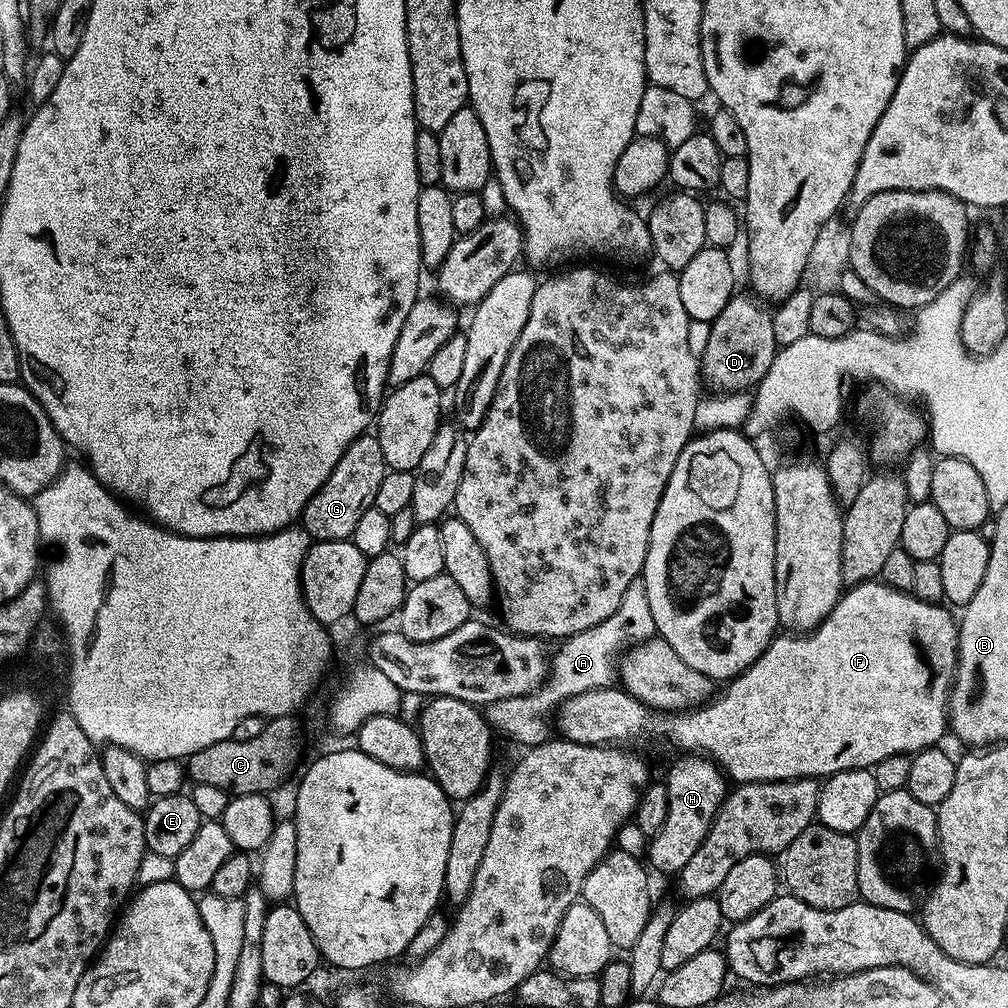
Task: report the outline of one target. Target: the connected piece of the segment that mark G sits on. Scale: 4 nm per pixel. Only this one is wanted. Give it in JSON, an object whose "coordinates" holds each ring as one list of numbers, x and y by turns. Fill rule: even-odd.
{"coordinates":[[365,434,350,442,346,454,338,458,338,466,334,466,330,478,322,482,314,498,310,498,304,507,302,526,313,541,349,539,361,521,362,514,374,507,385,471,382,446,376,434]]}

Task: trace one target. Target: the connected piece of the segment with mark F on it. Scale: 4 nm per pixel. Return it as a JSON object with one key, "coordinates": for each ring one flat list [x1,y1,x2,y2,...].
{"coordinates":[[872,579,864,581,861,584,856,584,849,587,847,591,841,595,838,603,830,610,830,614,825,618,817,628,813,628,812,631,803,634,780,634,772,639,768,643,768,649,760,655,753,664,750,665,747,670,740,673,738,676,733,676,731,680,727,681,723,685,724,688,715,693,712,699,706,704,701,704,700,707,691,709,686,712,656,712,654,715,653,709,647,708,642,702,638,702,638,698,634,698,630,693,624,691,623,687,611,686,608,688,590,689,585,693,578,694,576,697,572,697,560,705,558,709,558,720,560,716,560,732,559,735,563,739,574,742,575,744,603,744,605,746,620,746,625,742,624,740,640,740,643,736,648,736,655,730,662,739,668,744,673,744,676,748,681,748,679,751,684,754,703,754,716,764,719,764,725,777,729,781,735,782,737,785,741,784,757,784,758,782,774,782,775,780,806,780,809,778,827,778,835,774,835,772,845,772,846,770,854,770,855,768,871,769,873,764,882,762,882,758,890,758,894,754,915,754,921,752,924,748,930,748,941,743,940,739,943,738,944,732,946,736,946,729,948,728,948,695,952,692,952,677,956,675,956,655,958,654,958,646,960,645,960,630,958,627,957,617,951,616,947,612,949,609,945,607,943,603,931,604,930,602,922,602,917,596,912,595,911,591,903,592,900,589,894,589,890,585,881,582,879,579]]}

